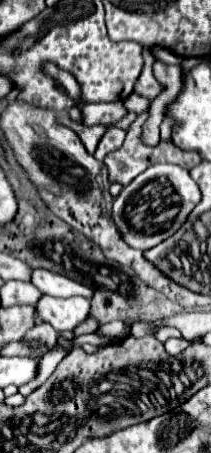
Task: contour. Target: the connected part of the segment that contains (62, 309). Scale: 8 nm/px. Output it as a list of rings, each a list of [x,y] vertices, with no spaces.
[[[42,296],[34,308],[36,308],[36,316],[42,322],[48,322],[58,332],[62,332],[62,330],[74,330],[78,322],[88,318],[90,300],[82,296],[72,296],[72,298]]]

